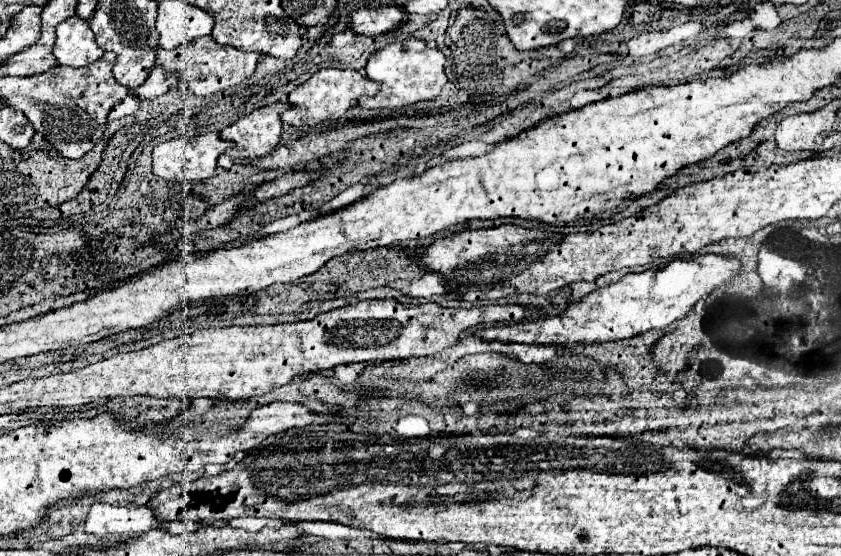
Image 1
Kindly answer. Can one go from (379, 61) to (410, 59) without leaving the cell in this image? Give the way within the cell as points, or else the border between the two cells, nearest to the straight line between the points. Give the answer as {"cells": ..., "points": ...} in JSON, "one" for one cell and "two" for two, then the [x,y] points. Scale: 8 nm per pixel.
{"cells":"one","points":[[394,64]]}

